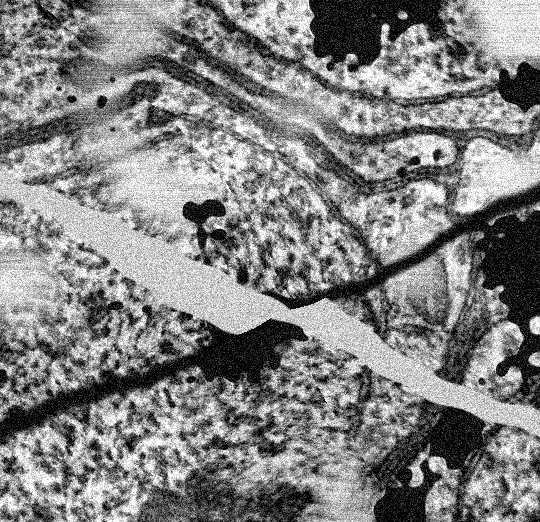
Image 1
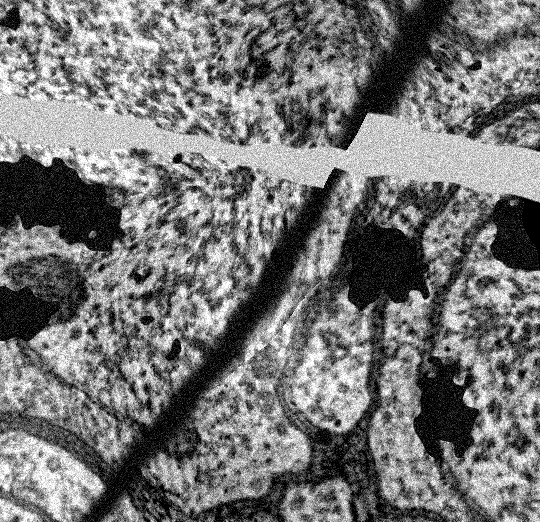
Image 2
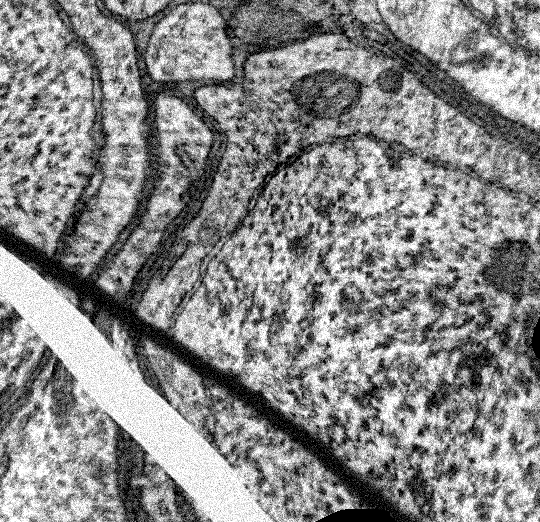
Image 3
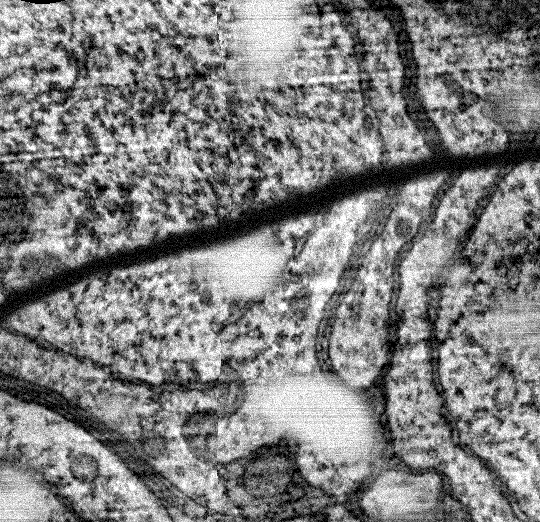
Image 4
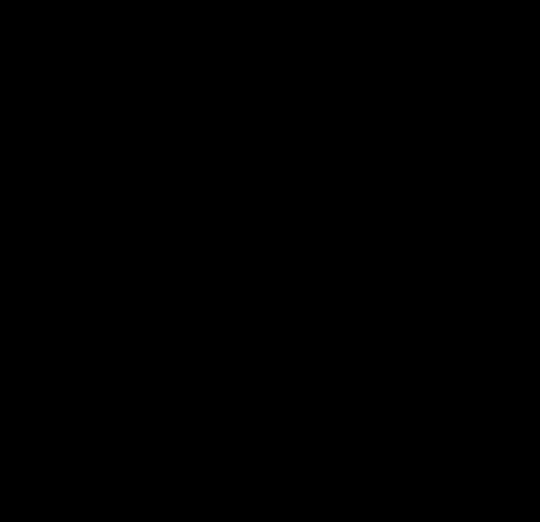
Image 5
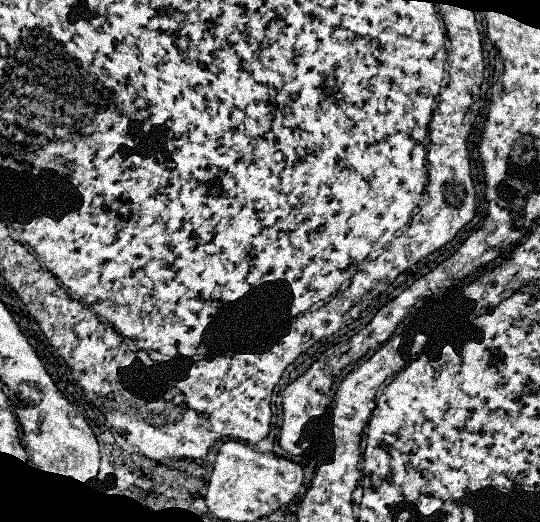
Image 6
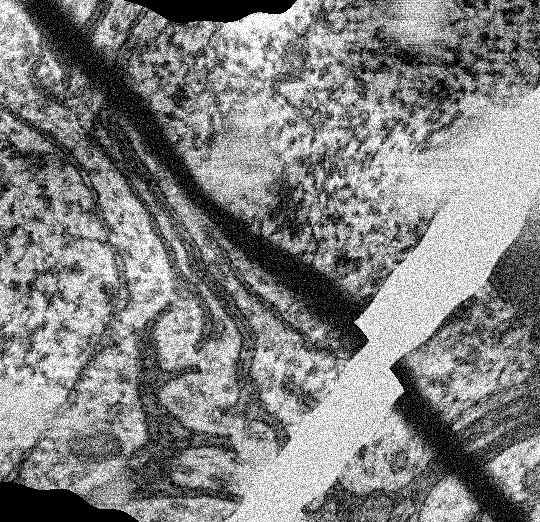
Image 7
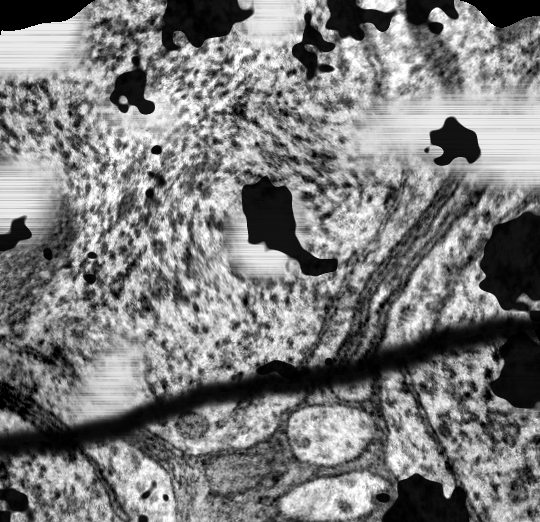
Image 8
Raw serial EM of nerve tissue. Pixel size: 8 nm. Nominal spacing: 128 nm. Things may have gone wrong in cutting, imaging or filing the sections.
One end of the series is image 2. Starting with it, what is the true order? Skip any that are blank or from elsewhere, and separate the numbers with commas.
2, 4, 3, 6, 1, 8, 7

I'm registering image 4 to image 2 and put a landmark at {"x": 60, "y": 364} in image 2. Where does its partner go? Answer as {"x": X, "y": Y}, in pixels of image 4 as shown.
{"x": 41, "y": 328}

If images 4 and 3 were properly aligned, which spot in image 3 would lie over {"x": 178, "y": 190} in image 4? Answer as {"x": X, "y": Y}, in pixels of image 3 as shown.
{"x": 374, "y": 384}

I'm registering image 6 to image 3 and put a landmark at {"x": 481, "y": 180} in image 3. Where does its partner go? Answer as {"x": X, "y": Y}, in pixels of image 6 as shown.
{"x": 44, "y": 267}

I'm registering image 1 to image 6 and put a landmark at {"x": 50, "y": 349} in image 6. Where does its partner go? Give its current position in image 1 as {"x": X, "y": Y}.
{"x": 421, "y": 417}

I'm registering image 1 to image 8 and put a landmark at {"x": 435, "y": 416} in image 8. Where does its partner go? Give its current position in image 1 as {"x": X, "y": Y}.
{"x": 466, "y": 88}

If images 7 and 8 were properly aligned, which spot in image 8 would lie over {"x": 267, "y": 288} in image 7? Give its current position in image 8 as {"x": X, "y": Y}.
{"x": 300, "y": 346}

